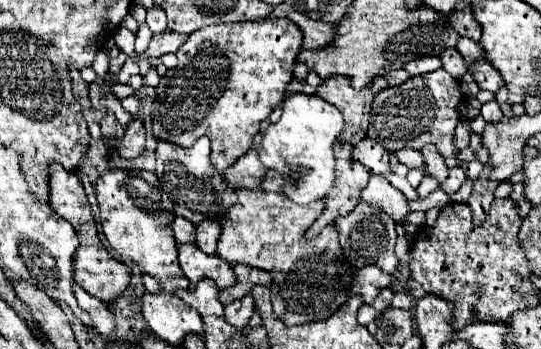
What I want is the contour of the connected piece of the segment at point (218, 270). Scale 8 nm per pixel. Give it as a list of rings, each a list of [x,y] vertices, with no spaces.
[[[179,244],[179,264],[183,274],[193,282],[201,282],[203,278],[211,278],[217,282],[221,290],[235,286],[235,274],[229,262],[219,256],[203,254],[193,244]]]

